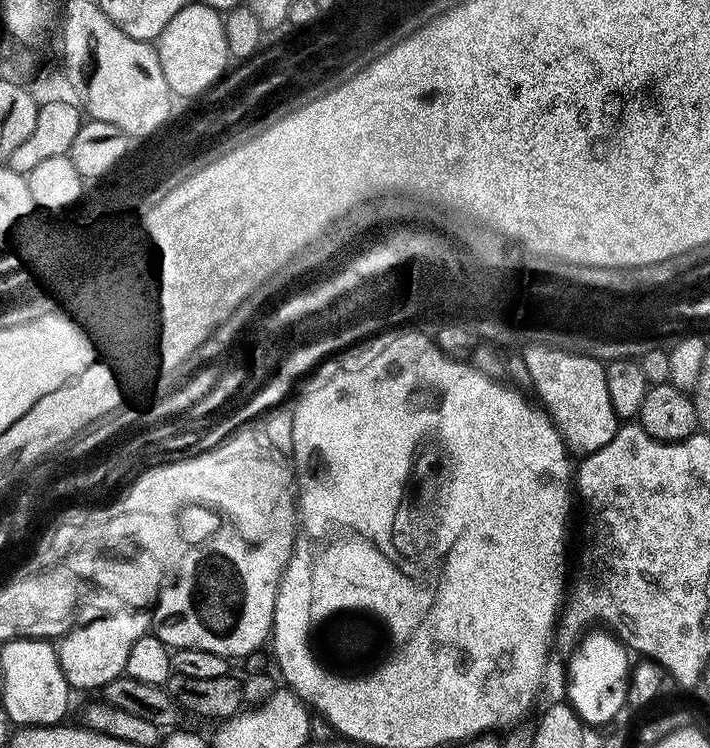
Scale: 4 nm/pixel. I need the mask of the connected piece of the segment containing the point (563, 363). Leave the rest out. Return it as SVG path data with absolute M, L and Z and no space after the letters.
M542 351L528 352L527 360L531 365L527 379L540 395L539 403L551 416L569 453L580 452L581 457L586 457L594 450L602 450L602 446L614 438L618 427L614 406L610 406L610 390L606 390L605 365L597 366L592 360Z

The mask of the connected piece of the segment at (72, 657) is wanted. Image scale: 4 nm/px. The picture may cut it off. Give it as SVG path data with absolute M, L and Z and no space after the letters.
M117 607L117 612L96 616L85 624L77 623L58 640L60 665L69 685L76 688L103 689L114 678L125 675L127 659L134 642L142 638L150 628L150 616L144 610Z

